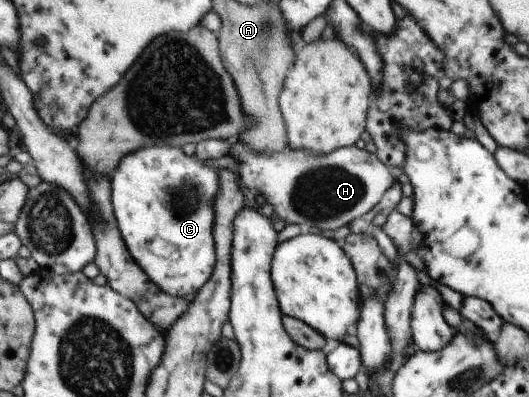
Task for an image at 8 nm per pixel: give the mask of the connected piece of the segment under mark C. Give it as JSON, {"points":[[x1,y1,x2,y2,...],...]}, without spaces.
{"points":[[146,147,123,159,111,185,115,217,135,261,167,295,193,298,215,263,211,199,219,189,217,169,187,157,180,147]]}

